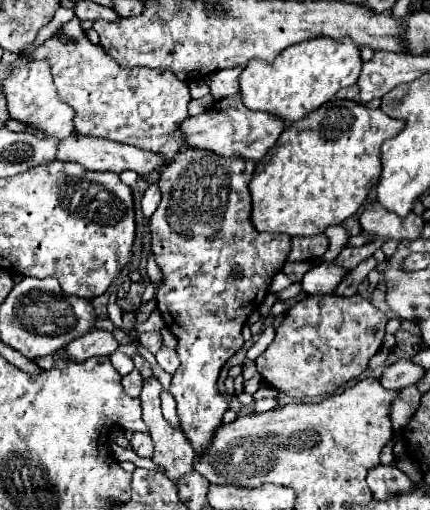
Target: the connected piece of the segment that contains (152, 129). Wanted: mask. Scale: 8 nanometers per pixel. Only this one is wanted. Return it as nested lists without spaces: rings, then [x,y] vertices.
[[[73,17],[61,29],[61,37],[51,37],[43,45],[31,43],[25,53],[29,61],[47,61],[57,93],[63,103],[75,111],[75,131],[79,135],[105,137],[119,143],[149,149],[173,161],[179,153],[177,125],[187,117],[187,103],[191,101],[187,83],[179,81],[169,69],[123,69],[99,45],[87,39],[81,21]]]

